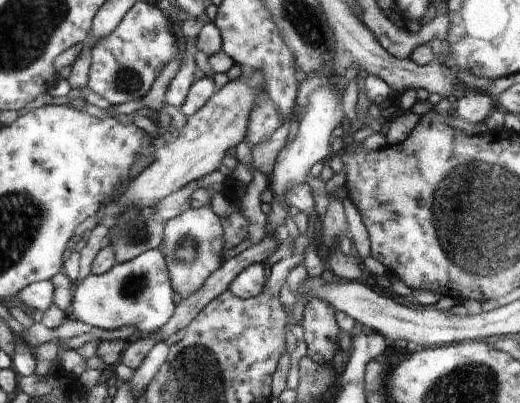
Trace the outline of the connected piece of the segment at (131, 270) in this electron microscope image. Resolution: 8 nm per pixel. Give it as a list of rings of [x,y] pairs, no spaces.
[[[151,249],[130,261],[113,265],[103,274],[87,275],[75,286],[71,308],[75,318],[89,326],[103,330],[135,326],[152,335],[171,318],[177,301],[164,254],[159,249]]]

